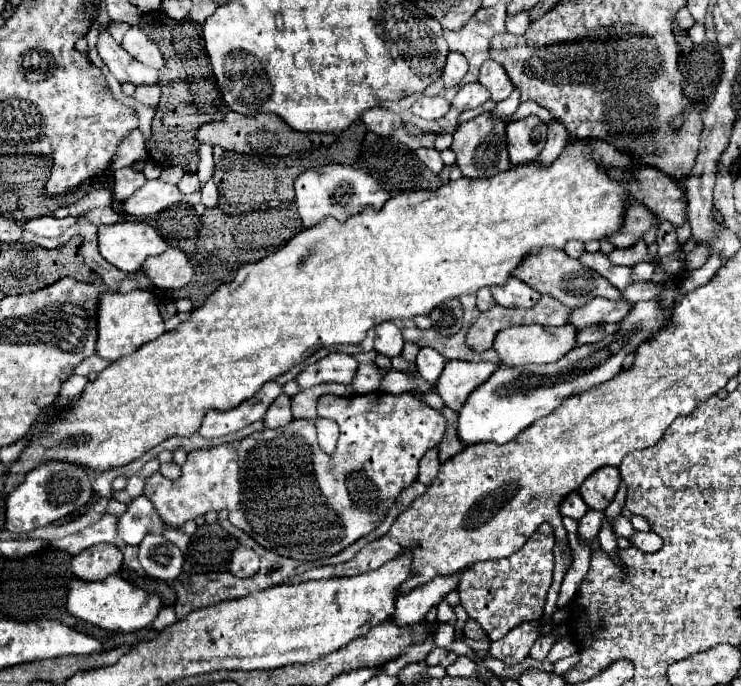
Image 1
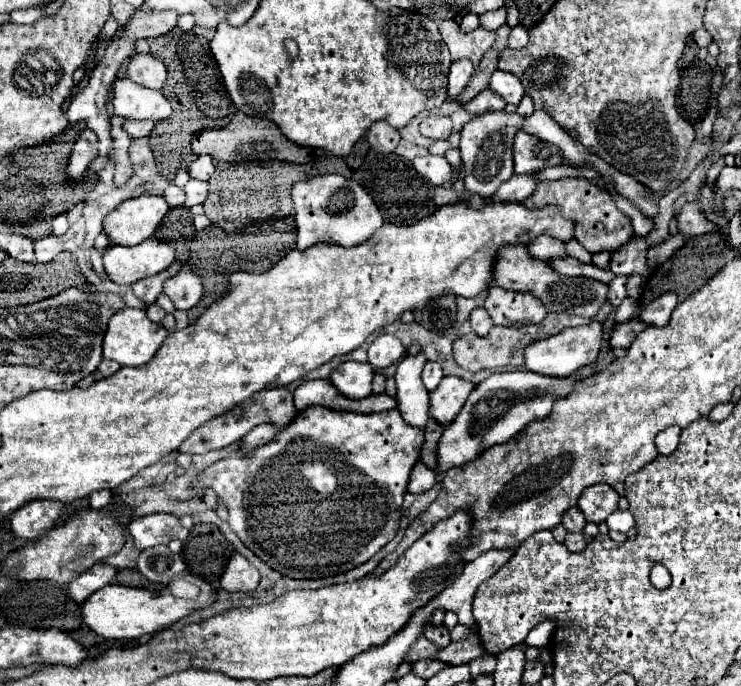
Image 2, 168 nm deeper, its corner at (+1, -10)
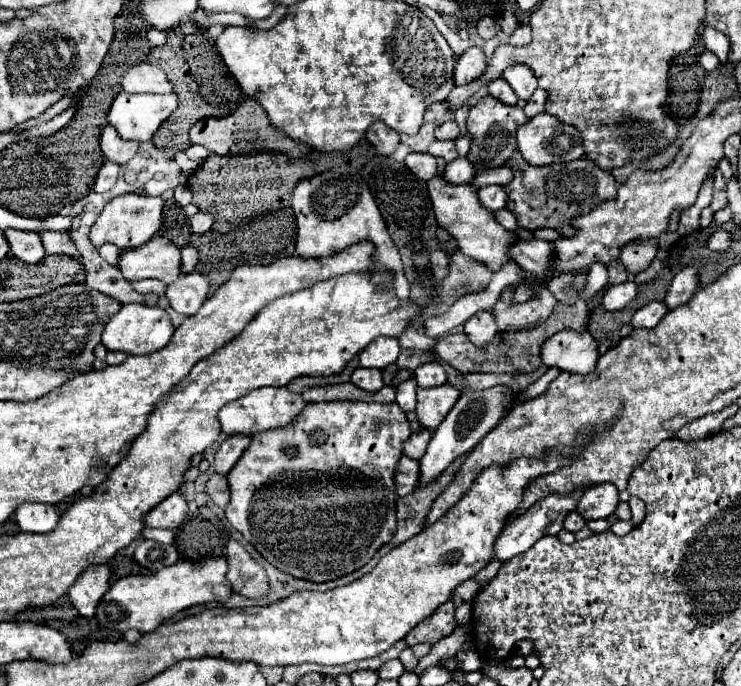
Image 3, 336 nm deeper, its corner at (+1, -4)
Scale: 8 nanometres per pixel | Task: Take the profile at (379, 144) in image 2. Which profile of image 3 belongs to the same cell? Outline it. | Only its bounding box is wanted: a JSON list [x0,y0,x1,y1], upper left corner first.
[366,122,400,156]

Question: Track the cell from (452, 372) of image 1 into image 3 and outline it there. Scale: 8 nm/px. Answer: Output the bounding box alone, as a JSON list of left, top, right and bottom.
[416,384,460,430]

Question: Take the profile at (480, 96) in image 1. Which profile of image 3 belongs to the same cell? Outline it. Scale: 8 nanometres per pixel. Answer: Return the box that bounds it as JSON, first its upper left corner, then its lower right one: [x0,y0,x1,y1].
[488,78,518,104]

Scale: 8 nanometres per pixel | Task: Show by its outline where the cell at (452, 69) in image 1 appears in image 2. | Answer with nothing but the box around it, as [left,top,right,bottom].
[448,58,474,98]

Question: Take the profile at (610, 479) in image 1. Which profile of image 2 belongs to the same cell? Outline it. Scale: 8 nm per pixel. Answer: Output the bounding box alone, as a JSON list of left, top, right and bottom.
[578,484,618,524]

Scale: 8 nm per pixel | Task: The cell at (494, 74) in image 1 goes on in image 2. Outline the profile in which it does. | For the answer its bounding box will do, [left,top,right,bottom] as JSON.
[490,70,524,104]

